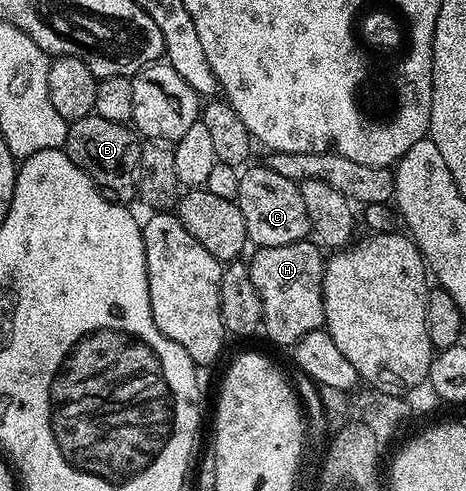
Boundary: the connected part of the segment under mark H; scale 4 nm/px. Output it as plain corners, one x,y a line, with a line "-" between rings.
310,239
298,240
295,244
285,246
269,246
268,248
255,248
255,257
249,260
253,286
257,286
257,294
261,298
263,311
262,335
267,335
275,344
294,346
298,340
305,338
313,330
323,328
323,269
325,256
318,243

